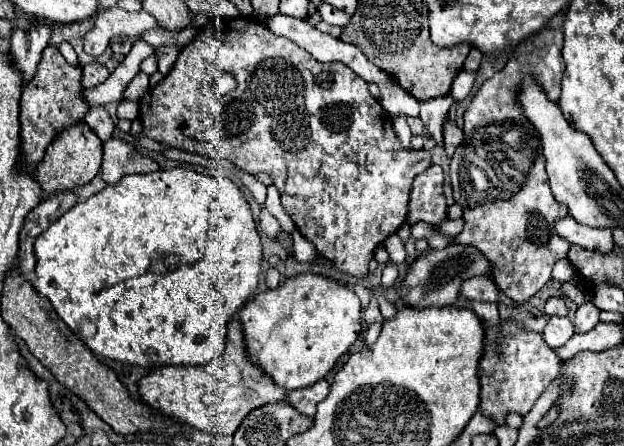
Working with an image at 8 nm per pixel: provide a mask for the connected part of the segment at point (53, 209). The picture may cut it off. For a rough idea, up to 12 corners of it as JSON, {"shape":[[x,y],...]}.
{"shape":[[54,193],[26,215],[18,251],[22,273],[36,267],[36,237],[78,203]]}

